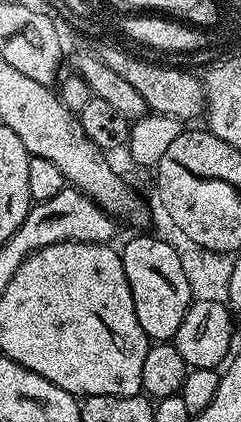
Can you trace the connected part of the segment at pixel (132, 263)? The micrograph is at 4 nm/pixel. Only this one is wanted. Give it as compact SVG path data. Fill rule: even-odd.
M139 233L136 239L121 247L125 265L125 281L129 281L129 293L133 293L133 309L137 309L137 321L145 329L148 340L174 340L185 313L192 305L188 278L181 269L179 248L174 242L166 243L163 239L154 239L151 235Z

